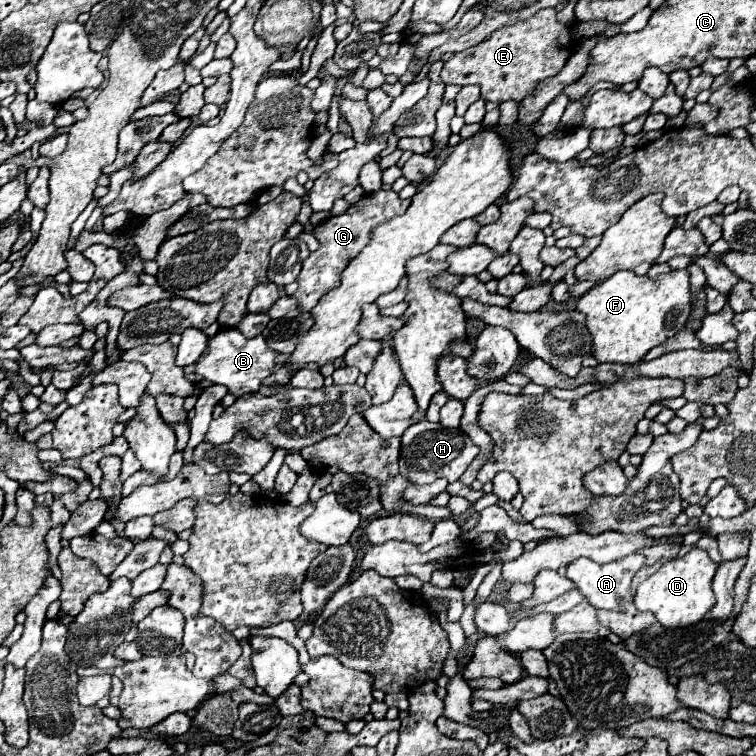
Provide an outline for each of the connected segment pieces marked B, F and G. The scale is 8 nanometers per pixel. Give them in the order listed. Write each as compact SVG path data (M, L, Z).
M221 328L213 338L209 338L209 348L207 354L197 362L195 372L203 378L209 380L213 384L223 384L229 388L229 394L233 396L243 396L243 394L251 394L251 392L259 392L259 386L263 384L263 380L273 372L275 368L275 360L277 360L279 352L271 350L265 344L263 336L255 336L255 338L245 338L237 328Z
M619 270L583 294L577 300L577 310L587 316L587 328L593 336L593 356L599 362L639 362L651 348L663 344L685 326L691 314L689 272L673 270L649 278L637 276L631 270Z
M377 190L373 194L365 194L357 204L351 204L347 212L341 216L331 216L327 222L319 224L315 228L315 238L321 242L321 248L317 252L311 252L309 258L303 262L303 270L297 278L299 282L299 304L303 310L315 308L315 304L325 296L331 288L337 288L341 284L341 272L347 268L347 264L369 244L373 236L373 228L379 224L391 220L397 214L403 214L409 208L411 200L401 200L393 190Z

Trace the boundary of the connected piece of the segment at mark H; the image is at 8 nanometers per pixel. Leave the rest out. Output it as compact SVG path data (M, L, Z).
M421 420L411 428L407 428L405 434L401 436L399 466L403 476L407 476L413 484L421 484L421 486L431 484L437 478L455 482L467 470L467 466L473 462L477 454L479 454L479 448L459 428L443 428L441 424Z

